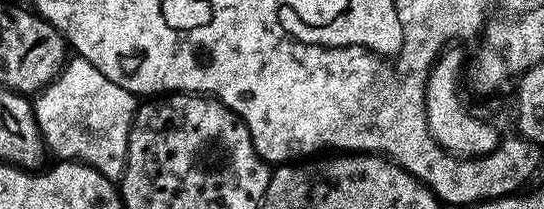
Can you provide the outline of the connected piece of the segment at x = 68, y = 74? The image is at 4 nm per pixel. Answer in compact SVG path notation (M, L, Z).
M73 56L66 61L64 68L57 73L54 82L46 84L32 99L35 120L39 132L50 155L58 154L61 160L85 162L93 166L103 176L117 180L125 173L125 161L129 151L129 133L133 116L137 113L138 99L127 88L119 88L113 78L107 77L95 62Z

